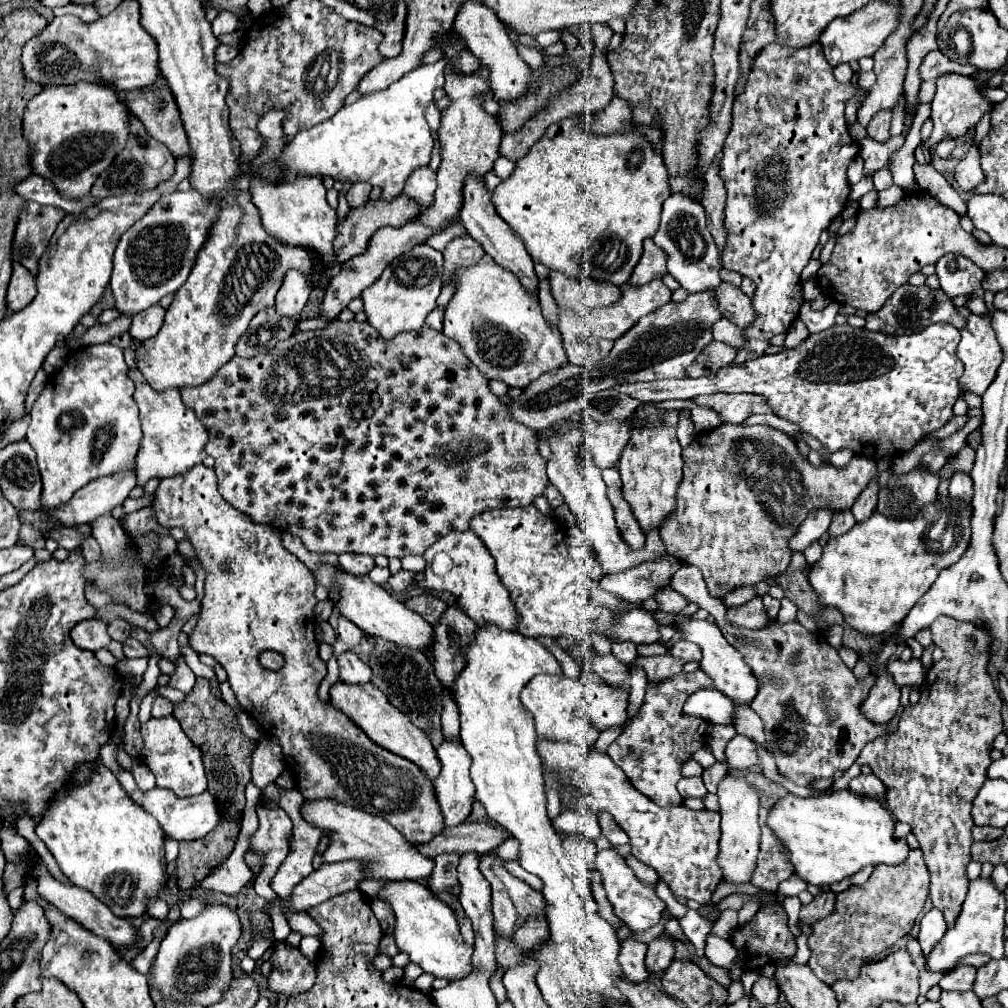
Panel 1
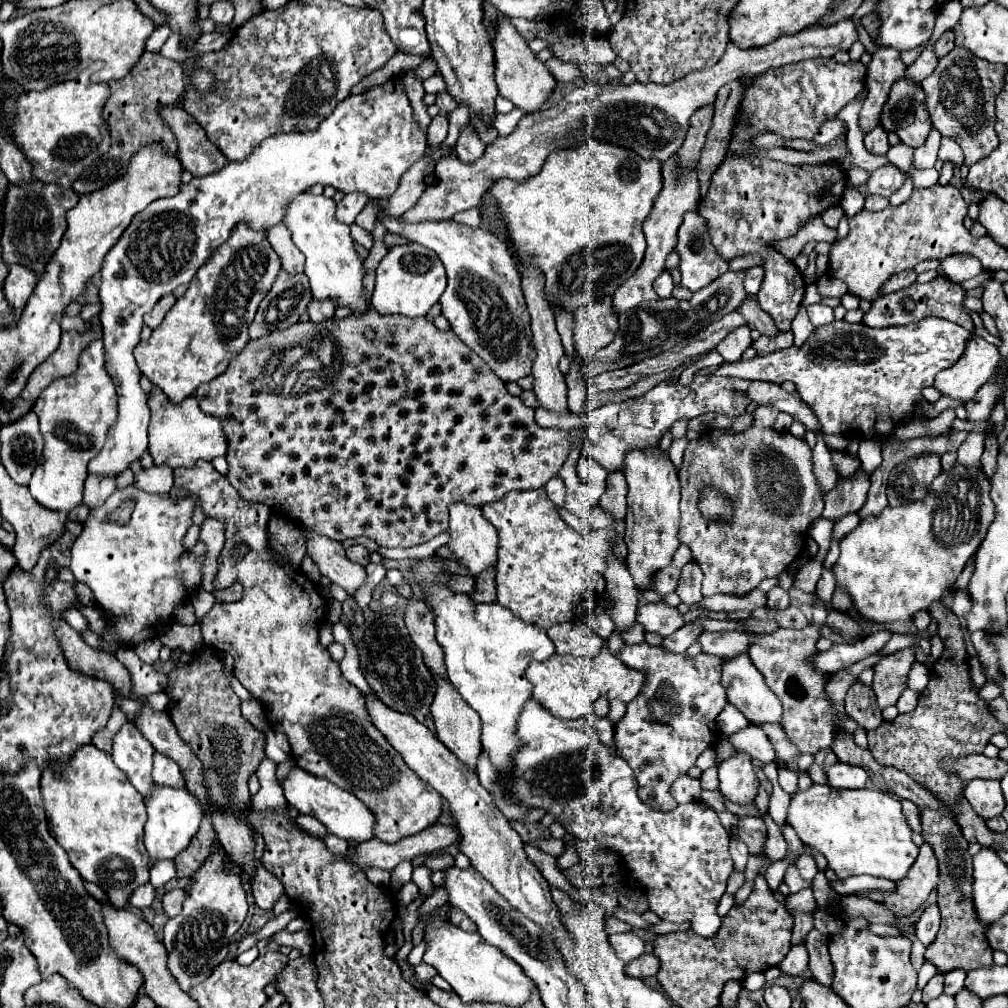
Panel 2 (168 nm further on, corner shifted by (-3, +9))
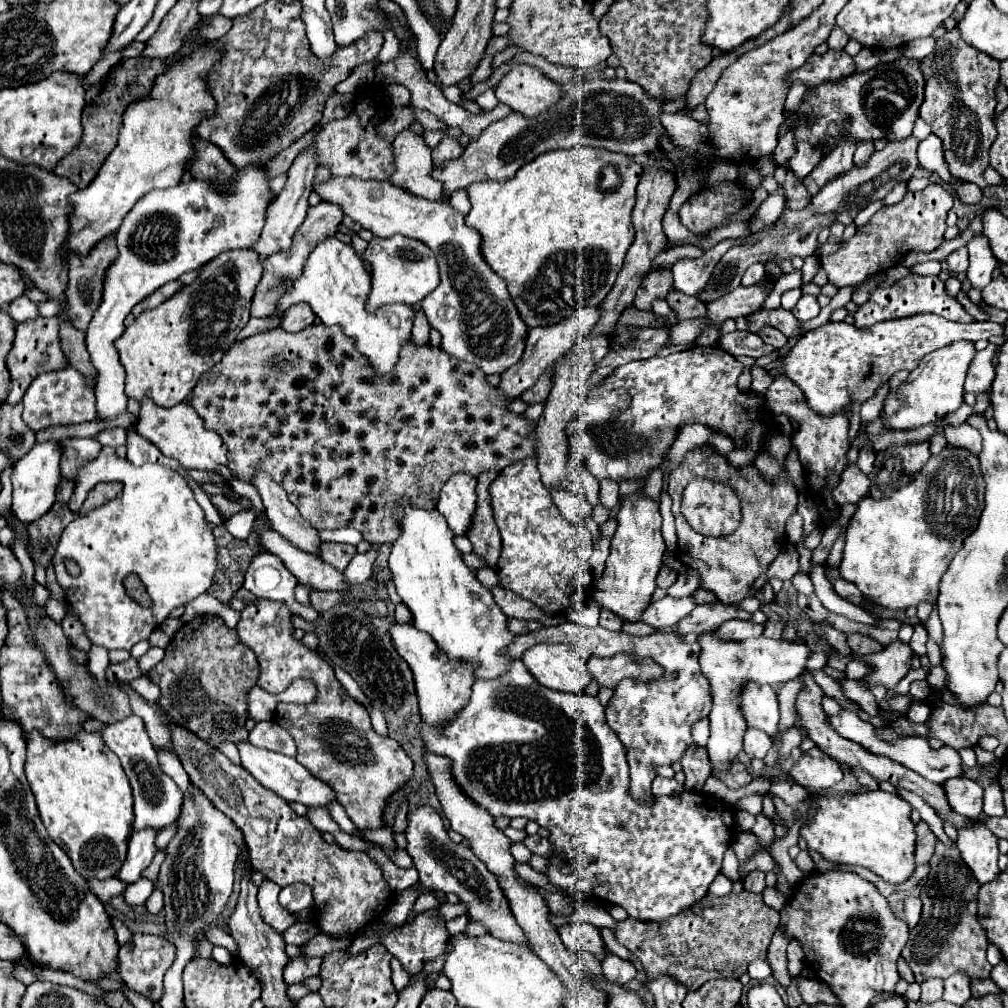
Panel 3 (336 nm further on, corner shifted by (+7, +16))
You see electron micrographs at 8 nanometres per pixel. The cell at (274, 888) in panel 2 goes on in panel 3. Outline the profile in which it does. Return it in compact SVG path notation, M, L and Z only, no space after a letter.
M262 880L260 888L258 888L258 906L260 906L262 920L266 924L270 924L274 930L284 932L286 928L290 928L294 924L294 916L280 908L278 892L280 892L278 884L274 884L272 880Z

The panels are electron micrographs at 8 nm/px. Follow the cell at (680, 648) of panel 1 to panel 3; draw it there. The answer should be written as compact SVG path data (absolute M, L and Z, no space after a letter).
M730 620L726 624L722 624L720 628L712 630L714 638L720 640L746 640L746 638L754 638L754 636L762 636L764 626L756 624L752 620Z

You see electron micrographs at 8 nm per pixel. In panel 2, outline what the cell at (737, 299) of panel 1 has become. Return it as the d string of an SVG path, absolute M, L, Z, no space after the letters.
M746 297L744 303L738 307L738 311L744 315L750 329L756 329L766 337L772 337L772 335L780 333L776 329L776 325L774 325L772 317L760 309L760 305L758 305L758 301L754 297Z

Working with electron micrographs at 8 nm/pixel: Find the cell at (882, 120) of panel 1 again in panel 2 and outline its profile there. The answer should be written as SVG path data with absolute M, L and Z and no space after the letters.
M878 125L864 137L864 145L874 155L884 155L888 151L888 133Z

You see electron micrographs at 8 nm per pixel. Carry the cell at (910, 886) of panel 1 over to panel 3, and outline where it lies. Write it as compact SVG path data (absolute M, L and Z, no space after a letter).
M926 822L916 824L916 852L914 852L914 860L916 860L918 866L920 864L928 864L928 860L934 854L934 842L936 842L936 836L928 828L928 824Z

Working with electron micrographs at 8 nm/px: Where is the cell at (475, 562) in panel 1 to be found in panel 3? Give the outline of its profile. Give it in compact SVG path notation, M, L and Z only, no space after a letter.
M454 474L442 488L438 512L456 536L466 536L476 516L476 480L470 474Z

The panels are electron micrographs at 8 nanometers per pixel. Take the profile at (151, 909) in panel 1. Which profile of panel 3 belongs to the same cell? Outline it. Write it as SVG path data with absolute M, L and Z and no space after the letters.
M110 878L110 880L104 880L104 882L88 880L88 884L90 884L90 890L92 890L102 902L108 902L110 898L124 894L124 890L126 890L126 886L128 886L128 884L124 884L122 880L118 880L118 878Z

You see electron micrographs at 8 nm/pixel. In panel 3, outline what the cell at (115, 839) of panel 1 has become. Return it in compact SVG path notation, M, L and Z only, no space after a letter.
M32 732L26 740L28 754L26 754L26 778L30 782L32 794L36 798L36 806L40 812L40 818L50 834L50 838L70 856L72 866L80 876L86 880L108 880L118 874L126 860L128 850L128 838L134 828L134 802L132 802L132 788L122 772L122 766L118 764L118 756L114 756L100 732L88 734L80 732L72 740L66 742L52 742L48 738L42 738L38 732Z

